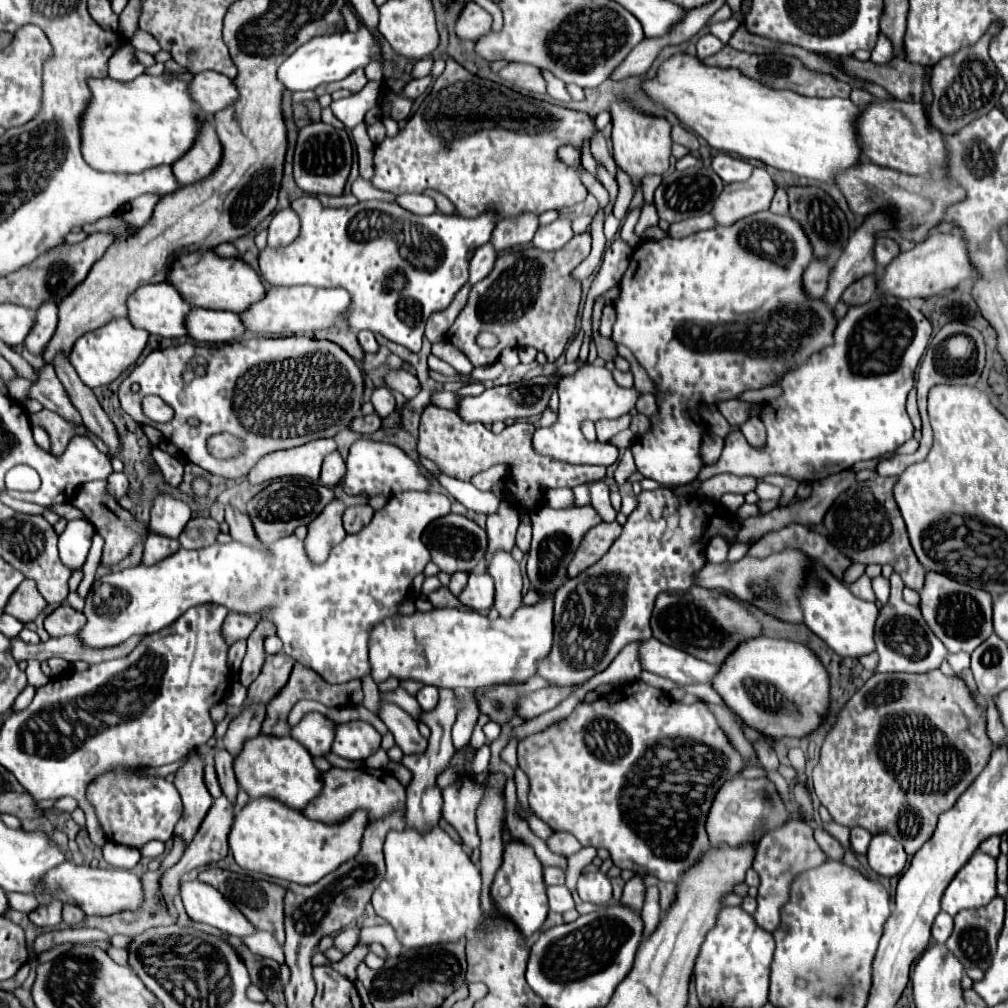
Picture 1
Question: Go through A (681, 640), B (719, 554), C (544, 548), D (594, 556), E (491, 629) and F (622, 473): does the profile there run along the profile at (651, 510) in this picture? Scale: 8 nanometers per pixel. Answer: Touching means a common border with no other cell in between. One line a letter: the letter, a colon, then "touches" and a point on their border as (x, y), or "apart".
A: touches (656, 600)
B: touches (707, 543)
C: touches (560, 587)
D: touches (600, 558)
E: touches (553, 636)
F: apart

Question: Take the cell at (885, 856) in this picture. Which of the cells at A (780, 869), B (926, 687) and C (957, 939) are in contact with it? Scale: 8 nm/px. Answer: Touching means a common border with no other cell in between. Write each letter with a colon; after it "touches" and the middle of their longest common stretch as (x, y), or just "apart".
A: apart
B: touches (896, 841)
C: apart

